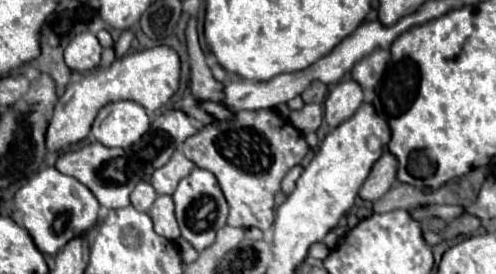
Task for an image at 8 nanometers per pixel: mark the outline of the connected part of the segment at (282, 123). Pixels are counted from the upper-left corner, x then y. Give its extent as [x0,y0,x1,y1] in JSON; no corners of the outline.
[182,110,310,230]

